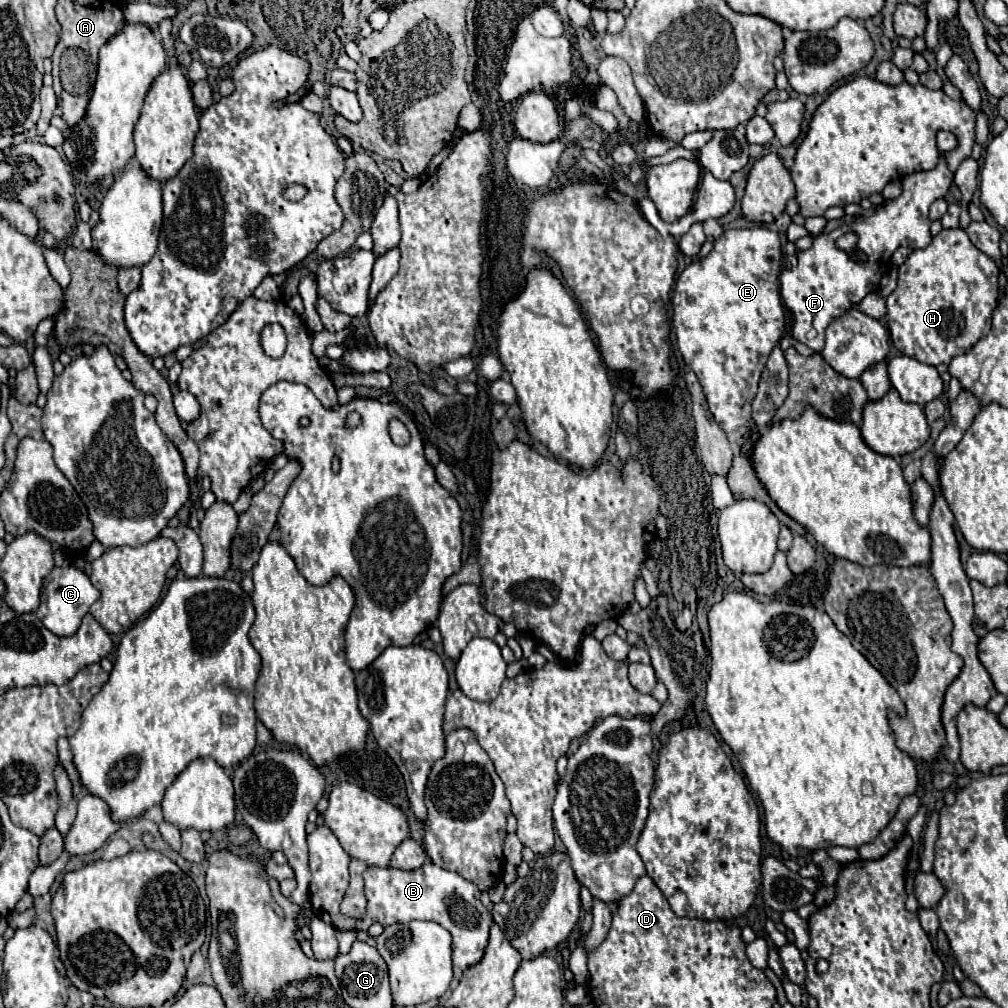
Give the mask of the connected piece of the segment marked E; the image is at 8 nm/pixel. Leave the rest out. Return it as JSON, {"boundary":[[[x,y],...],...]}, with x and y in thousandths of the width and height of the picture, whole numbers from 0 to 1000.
{"boundary":[[[760,225],[722,227],[712,239],[708,239],[708,247],[702,255],[687,259],[675,271],[669,285],[667,324],[673,338],[673,348],[677,350],[679,360],[690,370],[710,420],[726,438],[726,443],[730,447],[732,443],[736,443],[736,438],[746,424],[744,404],[752,388],[752,378],[760,364],[760,356],[778,332],[778,305],[774,299],[772,281],[774,265],[776,241],[772,231]]]}

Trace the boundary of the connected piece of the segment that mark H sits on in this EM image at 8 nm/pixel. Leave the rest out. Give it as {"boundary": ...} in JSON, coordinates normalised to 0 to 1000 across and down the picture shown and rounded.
{"boundary":[[[935,227],[919,247],[907,249],[891,269],[891,285],[881,293],[881,326],[887,344],[919,362],[940,362],[944,354],[960,350],[980,330],[984,307],[990,303],[992,267],[984,255],[964,243],[956,227]]]}

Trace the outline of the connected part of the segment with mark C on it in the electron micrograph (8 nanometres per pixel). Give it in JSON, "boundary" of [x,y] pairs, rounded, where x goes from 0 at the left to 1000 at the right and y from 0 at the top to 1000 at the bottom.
{"boundary":[[[67,561],[67,563],[54,563],[50,566],[50,570],[44,576],[44,584],[42,584],[46,598],[40,598],[36,610],[40,612],[40,616],[44,618],[44,622],[52,628],[56,628],[58,632],[67,632],[71,628],[75,628],[75,624],[79,622],[81,612],[87,608],[89,600],[99,592],[99,588],[93,584],[93,580],[89,578],[87,570],[77,564],[75,561]]]}

